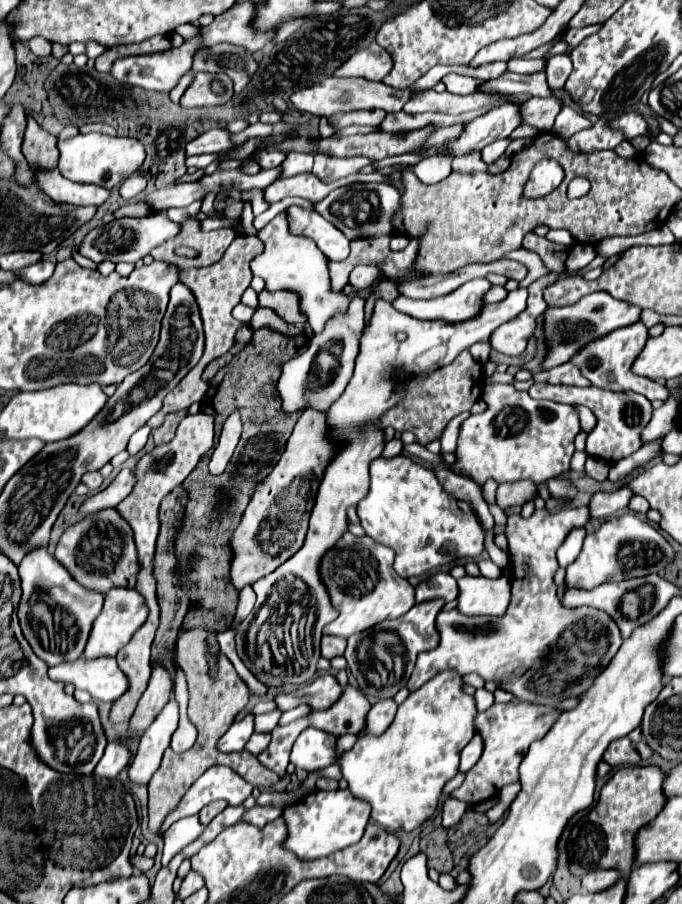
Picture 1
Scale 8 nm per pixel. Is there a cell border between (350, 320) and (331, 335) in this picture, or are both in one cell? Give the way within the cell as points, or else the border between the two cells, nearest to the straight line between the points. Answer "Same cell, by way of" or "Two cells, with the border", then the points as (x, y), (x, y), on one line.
Same cell, by way of (341, 325)

